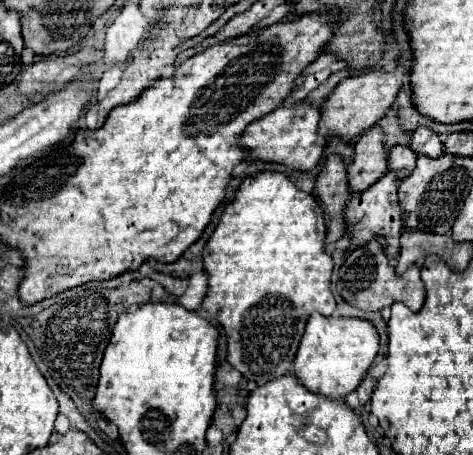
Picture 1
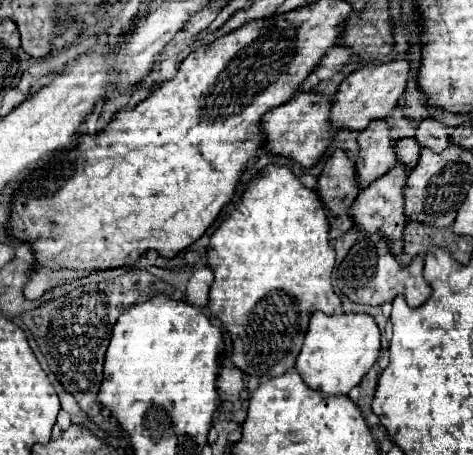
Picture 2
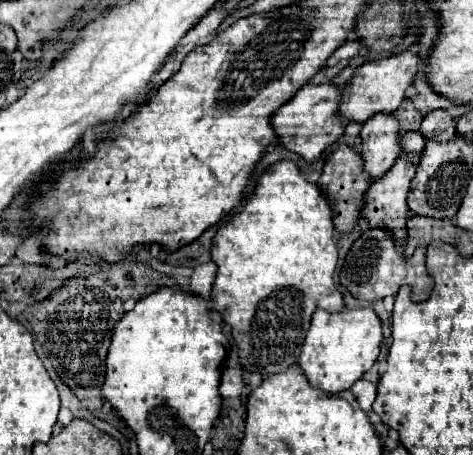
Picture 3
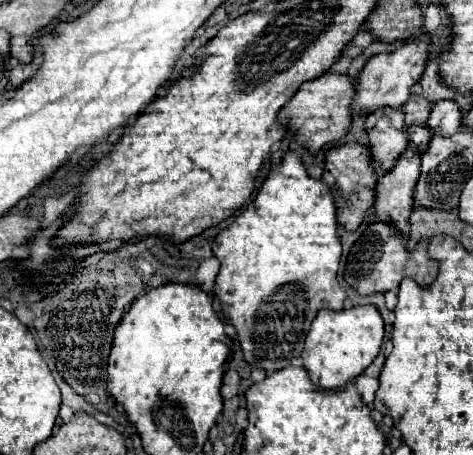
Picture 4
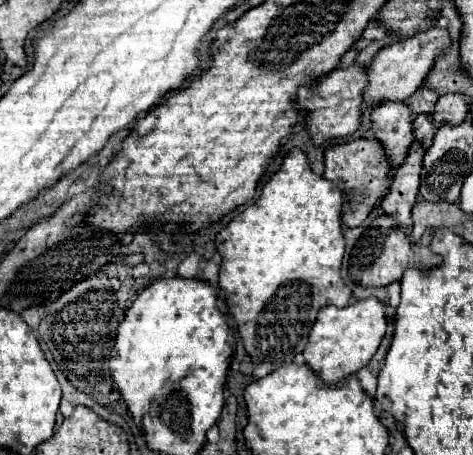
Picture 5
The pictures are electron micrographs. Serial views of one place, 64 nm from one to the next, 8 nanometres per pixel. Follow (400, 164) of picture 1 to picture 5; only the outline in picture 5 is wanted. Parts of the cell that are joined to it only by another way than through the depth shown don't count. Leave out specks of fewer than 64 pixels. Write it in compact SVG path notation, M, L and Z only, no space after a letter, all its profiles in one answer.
M420 114L420 116L414 118L412 128L414 128L414 138L416 138L416 142L420 142L424 148L428 148L428 146L432 144L434 134L436 134L436 126L434 126L432 118Z

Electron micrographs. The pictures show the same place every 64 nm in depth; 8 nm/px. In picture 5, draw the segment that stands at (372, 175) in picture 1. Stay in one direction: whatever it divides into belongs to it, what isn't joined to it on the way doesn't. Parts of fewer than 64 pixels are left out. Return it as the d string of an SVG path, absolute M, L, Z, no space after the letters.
M384 102L372 110L372 132L374 138L384 144L384 154L392 166L398 166L414 142L412 114L402 102Z

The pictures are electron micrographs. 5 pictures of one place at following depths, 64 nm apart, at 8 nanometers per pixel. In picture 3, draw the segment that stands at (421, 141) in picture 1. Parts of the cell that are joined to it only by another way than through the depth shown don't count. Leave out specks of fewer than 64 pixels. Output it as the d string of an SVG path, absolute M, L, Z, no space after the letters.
M436 110L436 112L430 112L424 116L422 126L420 126L420 134L426 140L448 142L454 138L454 128L456 128L456 122L448 116L448 112Z

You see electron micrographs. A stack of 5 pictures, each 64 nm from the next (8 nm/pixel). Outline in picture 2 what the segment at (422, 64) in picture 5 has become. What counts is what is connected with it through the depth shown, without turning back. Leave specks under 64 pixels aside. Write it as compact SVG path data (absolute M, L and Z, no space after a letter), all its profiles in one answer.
M396 60L396 62L388 62L388 64L368 64L352 74L348 74L338 92L332 98L332 126L338 130L364 130L368 128L368 124L372 120L380 120L386 118L398 98L402 96L404 88L406 88L406 76L410 72L410 62L406 60Z

